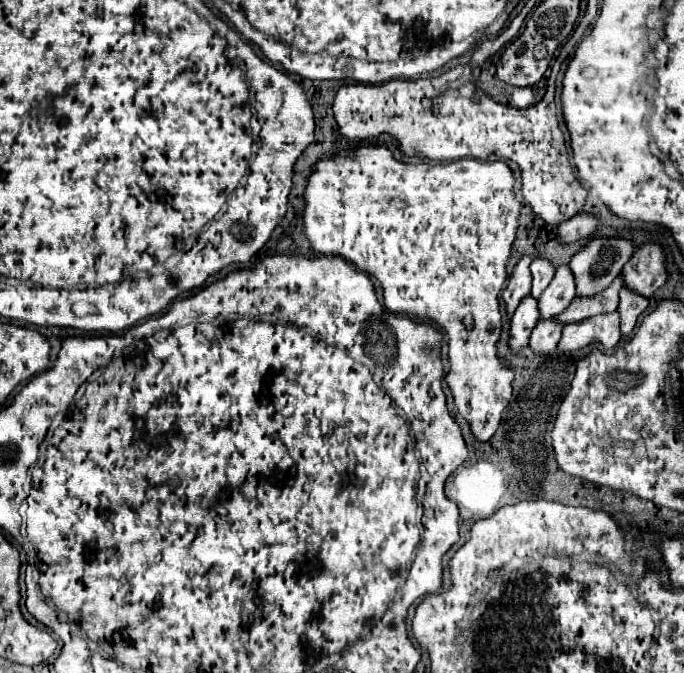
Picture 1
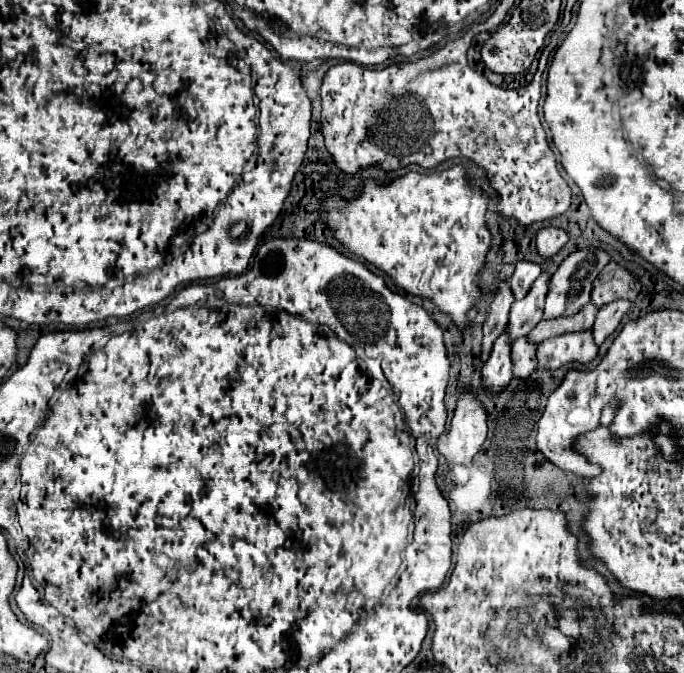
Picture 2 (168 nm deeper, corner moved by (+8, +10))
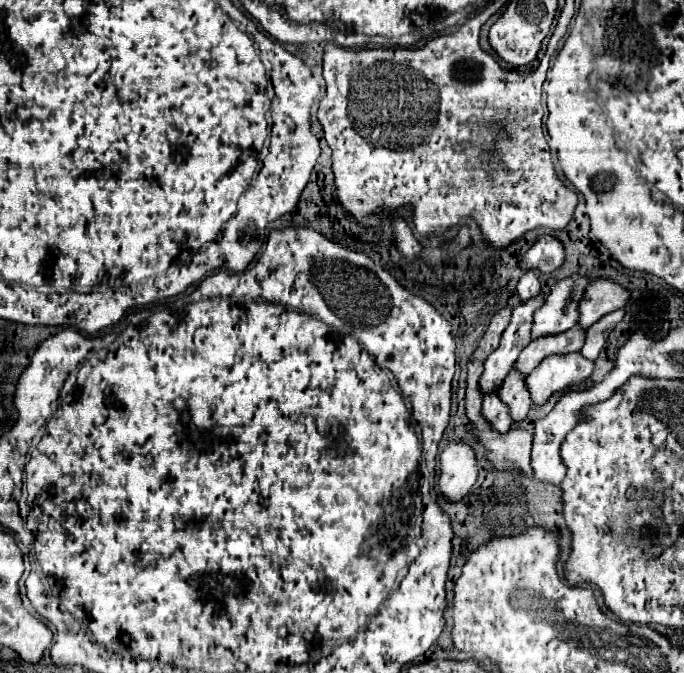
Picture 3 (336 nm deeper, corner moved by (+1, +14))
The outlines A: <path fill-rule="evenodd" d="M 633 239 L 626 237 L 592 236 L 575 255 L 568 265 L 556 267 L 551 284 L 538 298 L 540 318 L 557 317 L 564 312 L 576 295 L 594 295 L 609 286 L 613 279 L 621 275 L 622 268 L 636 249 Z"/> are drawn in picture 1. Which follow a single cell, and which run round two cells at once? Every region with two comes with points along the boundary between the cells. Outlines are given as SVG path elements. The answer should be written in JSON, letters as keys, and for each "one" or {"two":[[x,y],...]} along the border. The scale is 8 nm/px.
{"A":{"two":[[568,264],[574,276],[576,294]]}}

